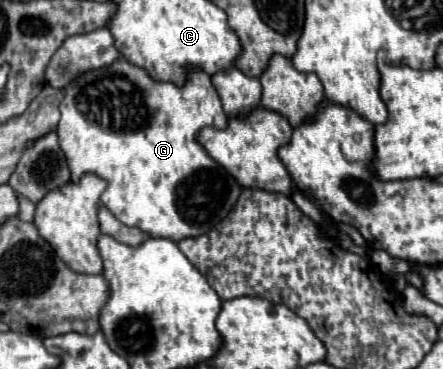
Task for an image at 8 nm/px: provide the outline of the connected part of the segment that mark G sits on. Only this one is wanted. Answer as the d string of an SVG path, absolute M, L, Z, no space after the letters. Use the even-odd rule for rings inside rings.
M120 57L114 65L84 73L78 81L72 81L64 89L60 113L62 119L56 133L70 165L72 181L78 183L84 173L106 179L108 189L102 193L102 205L124 225L140 227L150 237L166 237L178 243L208 233L236 205L242 191L240 185L206 153L196 137L204 127L226 129L228 125L220 97L210 83L210 75L200 69L190 71L184 87L176 87L174 83L152 81L144 69Z

